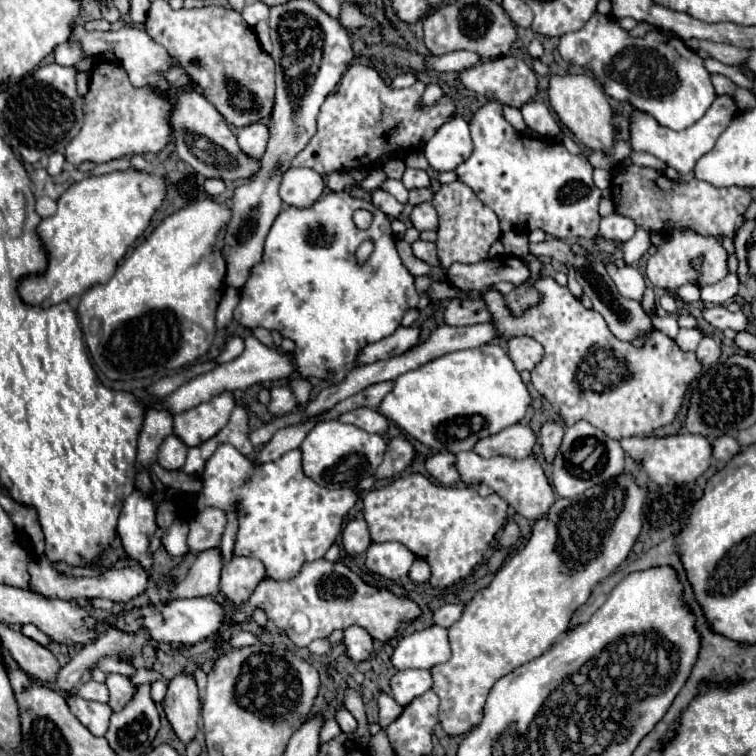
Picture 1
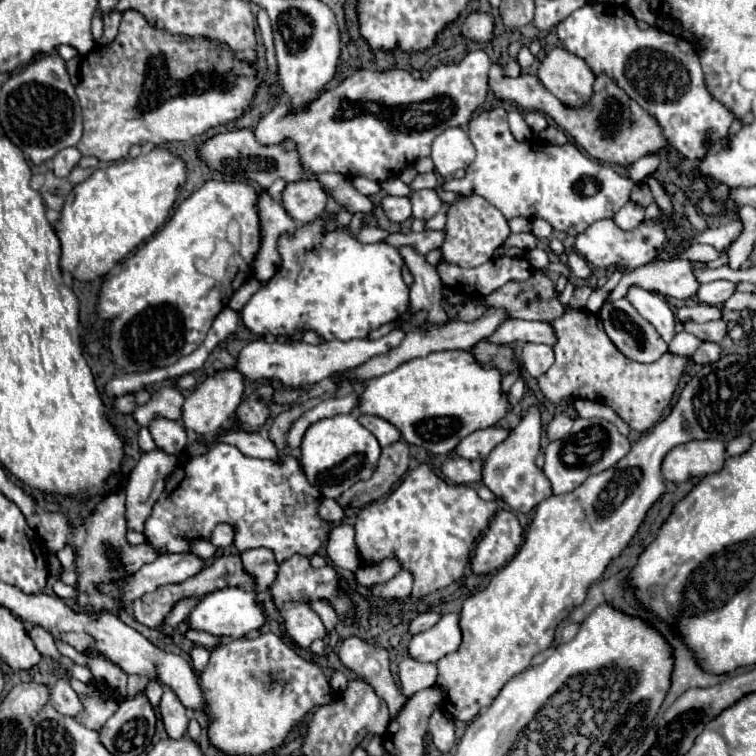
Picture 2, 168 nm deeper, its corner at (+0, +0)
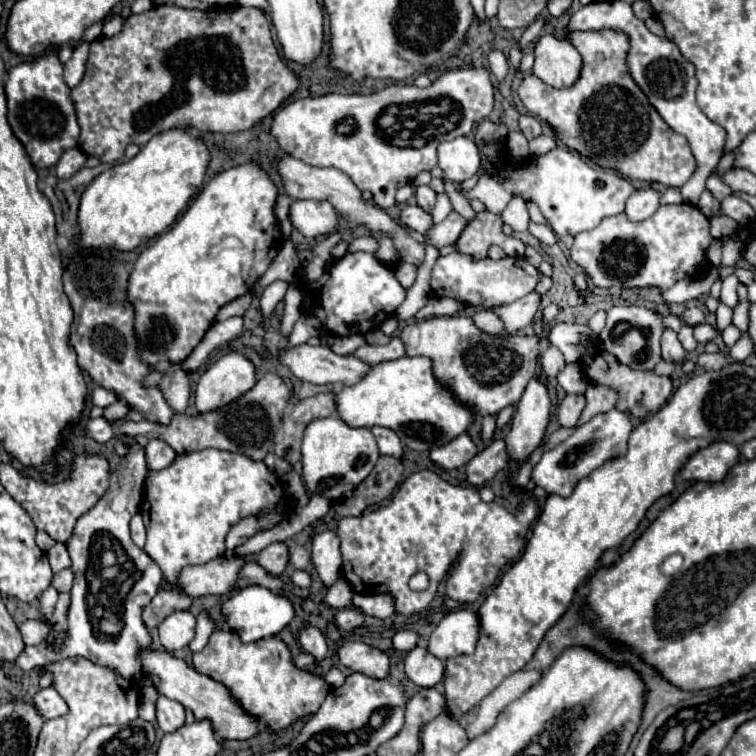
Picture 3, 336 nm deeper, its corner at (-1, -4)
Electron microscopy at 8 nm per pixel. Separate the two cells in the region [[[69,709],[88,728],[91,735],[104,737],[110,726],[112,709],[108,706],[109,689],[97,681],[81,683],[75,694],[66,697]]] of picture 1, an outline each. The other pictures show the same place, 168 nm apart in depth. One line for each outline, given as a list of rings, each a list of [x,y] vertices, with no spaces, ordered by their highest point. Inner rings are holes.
[[[97,681],[81,683],[78,689],[76,689],[75,694],[85,700],[97,701],[102,704],[108,703],[109,700],[109,689],[107,689],[106,684]]]
[[[76,694],[66,697],[66,700],[69,709],[79,718],[79,722],[88,728],[91,735],[104,737],[112,715],[112,709],[108,703],[85,700]]]

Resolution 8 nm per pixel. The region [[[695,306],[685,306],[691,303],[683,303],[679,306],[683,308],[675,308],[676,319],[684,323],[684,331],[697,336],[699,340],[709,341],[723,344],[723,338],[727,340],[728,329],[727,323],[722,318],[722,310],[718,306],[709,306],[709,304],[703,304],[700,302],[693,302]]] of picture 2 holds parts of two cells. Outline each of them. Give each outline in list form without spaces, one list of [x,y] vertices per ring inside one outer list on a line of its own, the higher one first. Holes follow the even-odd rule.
[[[693,302],[695,306],[685,306],[691,303],[683,303],[679,306],[683,308],[675,308],[676,319],[682,323],[695,321],[700,323],[719,320],[722,318],[722,310],[718,306],[709,306],[700,302]]]
[[[722,319],[705,323],[688,321],[684,323],[684,331],[697,336],[699,340],[723,344],[723,338],[727,340],[727,323]]]

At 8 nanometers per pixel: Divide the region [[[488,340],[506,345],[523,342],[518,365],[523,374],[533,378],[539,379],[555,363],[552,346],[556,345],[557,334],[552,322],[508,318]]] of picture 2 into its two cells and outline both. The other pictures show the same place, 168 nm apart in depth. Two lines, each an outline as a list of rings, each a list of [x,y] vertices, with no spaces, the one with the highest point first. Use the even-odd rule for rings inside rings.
[[[508,318],[508,321],[505,321],[488,340],[496,344],[513,345],[519,341],[541,343],[552,347],[556,345],[557,334],[552,322]]]
[[[524,343],[518,357],[518,365],[523,374],[539,379],[555,363],[555,354],[551,346],[541,343]]]

